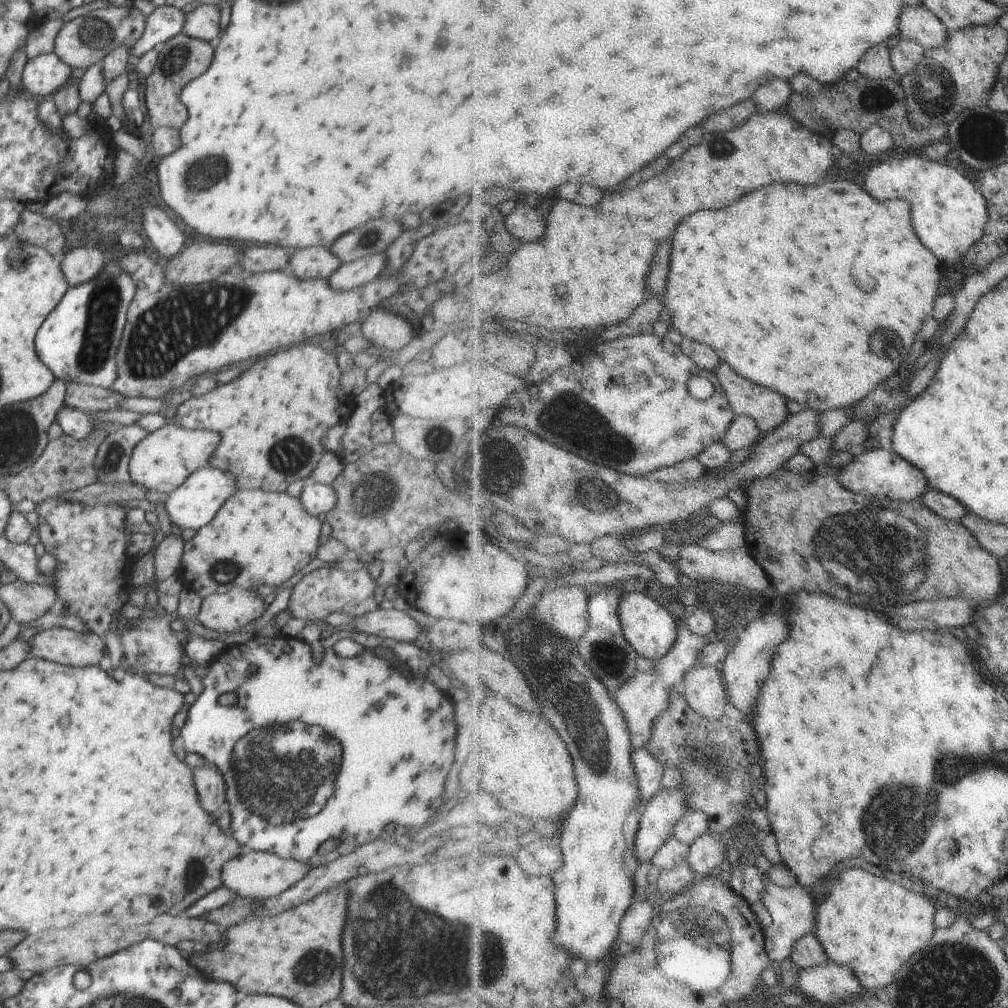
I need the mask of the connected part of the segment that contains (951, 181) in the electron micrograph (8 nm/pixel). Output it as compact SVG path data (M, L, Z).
M901 156L885 161L866 176L865 189L878 200L906 199L912 202L918 238L945 264L963 258L982 238L988 222L988 205L976 184L958 169L919 156Z

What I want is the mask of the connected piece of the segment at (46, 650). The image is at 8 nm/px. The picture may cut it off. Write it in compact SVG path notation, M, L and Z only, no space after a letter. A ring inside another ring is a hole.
M62 626L36 634L30 640L30 655L66 666L102 665L105 646L90 632L77 632Z

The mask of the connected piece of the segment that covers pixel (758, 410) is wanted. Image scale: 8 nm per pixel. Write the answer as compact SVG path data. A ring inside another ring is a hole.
M724 362L717 373L737 416L754 416L764 435L778 430L791 417L784 394L740 376L728 362Z

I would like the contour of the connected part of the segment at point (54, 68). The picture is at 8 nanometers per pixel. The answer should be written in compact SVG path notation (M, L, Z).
M56 53L40 54L26 61L21 86L41 98L67 85L71 74L72 68Z

